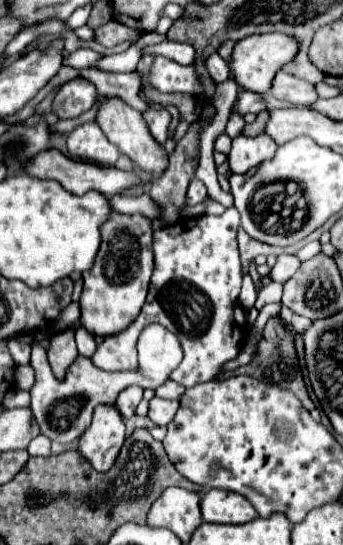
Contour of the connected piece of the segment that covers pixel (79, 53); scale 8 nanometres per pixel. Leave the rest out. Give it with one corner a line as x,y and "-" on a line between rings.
82,48
71,53
68,58
64,58
63,65
84,69
90,67
102,57
103,55
98,54
89,48

